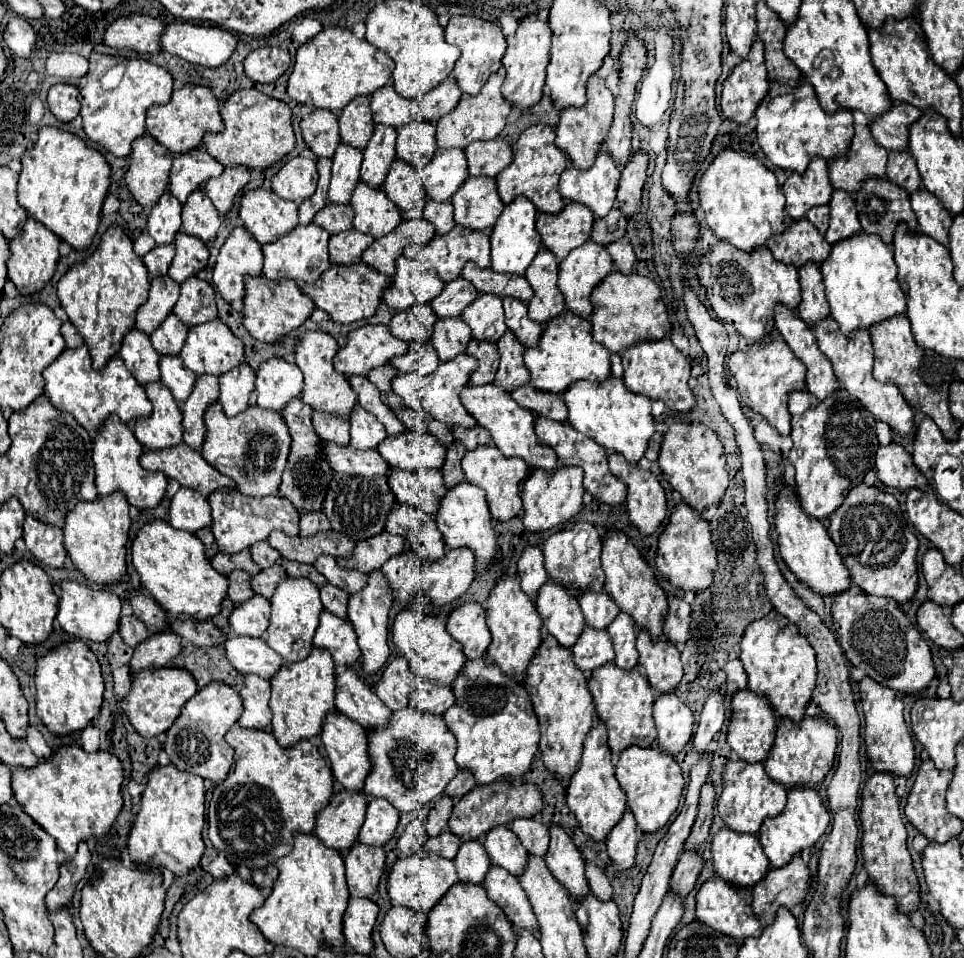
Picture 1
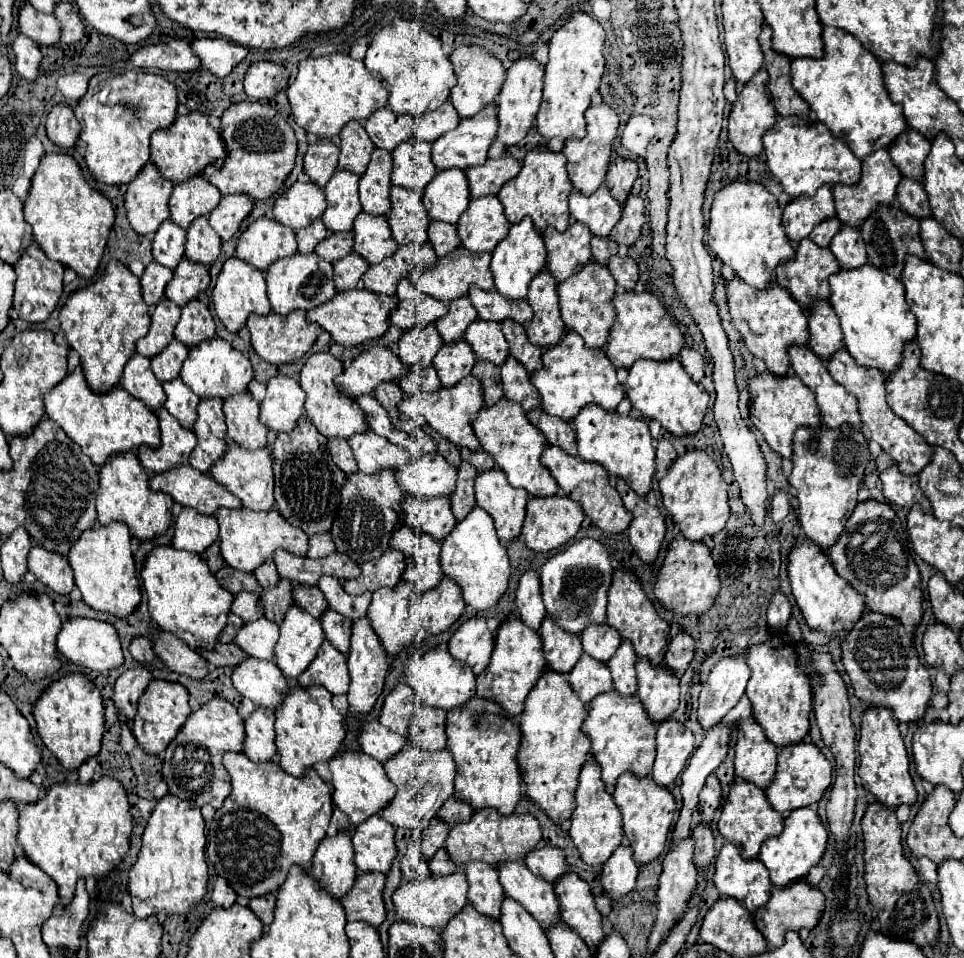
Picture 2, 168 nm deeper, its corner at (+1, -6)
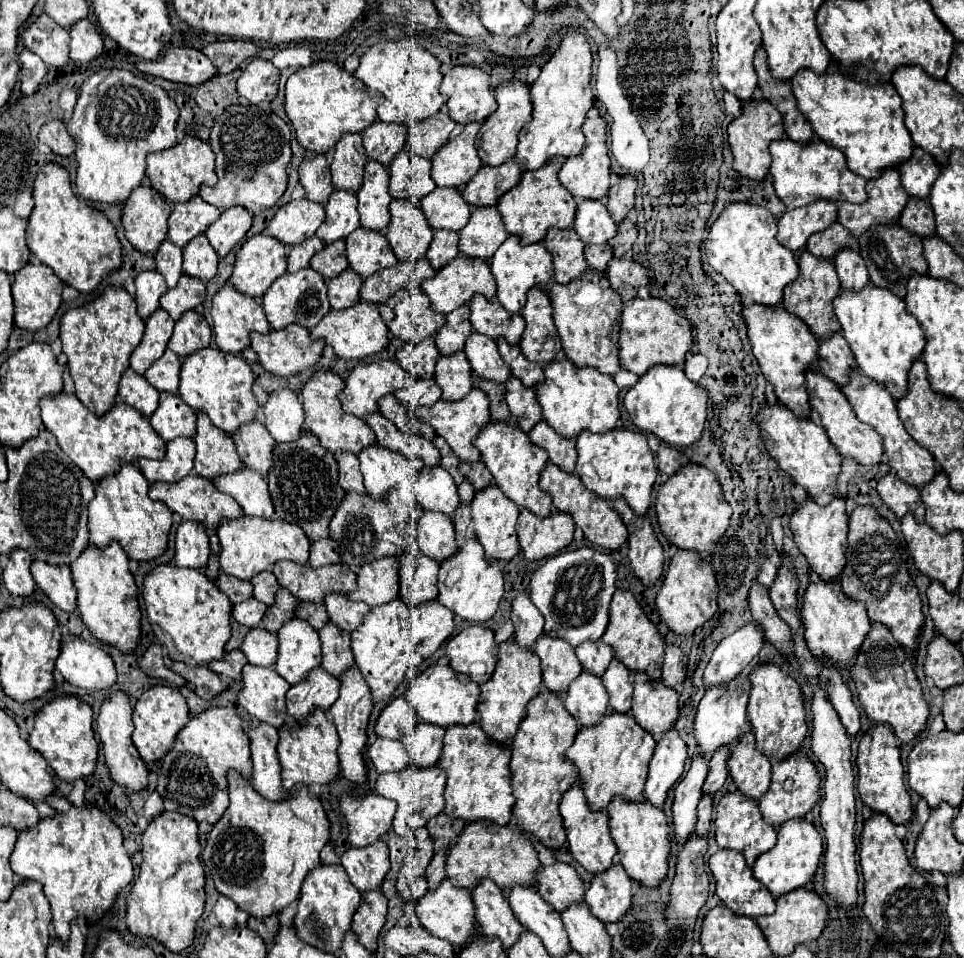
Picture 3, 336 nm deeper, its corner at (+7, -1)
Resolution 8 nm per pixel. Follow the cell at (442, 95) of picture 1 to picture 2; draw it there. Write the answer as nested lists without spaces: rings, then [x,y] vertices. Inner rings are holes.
[[[446,101],[436,111],[416,117],[416,121],[412,125],[412,137],[424,139],[424,141],[434,141],[442,133],[454,129],[458,123],[460,123],[460,115],[456,113],[454,105],[450,101]]]

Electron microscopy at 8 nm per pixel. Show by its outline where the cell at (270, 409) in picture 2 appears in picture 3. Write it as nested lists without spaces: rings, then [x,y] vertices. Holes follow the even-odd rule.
[[[284,388],[270,394],[266,406],[266,428],[272,434],[272,438],[282,442],[296,442],[304,432],[304,410],[298,402],[298,394]]]

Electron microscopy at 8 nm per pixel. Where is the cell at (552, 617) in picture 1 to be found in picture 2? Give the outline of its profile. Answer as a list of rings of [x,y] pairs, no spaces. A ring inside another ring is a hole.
[[[550,615],[544,617],[544,623],[540,627],[540,637],[544,645],[546,663],[552,665],[554,671],[568,673],[584,653],[580,635],[570,635],[558,623],[554,623]]]

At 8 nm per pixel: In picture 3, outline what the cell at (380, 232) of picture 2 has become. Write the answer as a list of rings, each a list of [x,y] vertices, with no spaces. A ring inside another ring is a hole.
[[[364,228],[354,230],[346,238],[346,254],[350,268],[362,278],[368,278],[378,270],[390,268],[398,262],[384,234]]]

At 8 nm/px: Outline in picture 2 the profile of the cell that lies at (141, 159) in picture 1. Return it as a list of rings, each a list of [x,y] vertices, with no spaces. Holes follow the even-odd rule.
[[[148,163],[134,183],[128,183],[124,205],[132,229],[140,235],[152,235],[164,219],[170,217],[168,199],[172,185],[160,175],[154,163]]]

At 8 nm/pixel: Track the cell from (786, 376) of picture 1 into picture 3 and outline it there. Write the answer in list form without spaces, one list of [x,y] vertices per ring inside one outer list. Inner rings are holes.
[[[766,406],[760,410],[760,434],[772,458],[776,458],[778,466],[806,490],[806,494],[820,506],[826,506],[832,498],[842,496],[838,490],[838,474],[842,456],[830,444],[826,430],[808,420],[808,418],[794,418],[794,414],[782,406]]]

